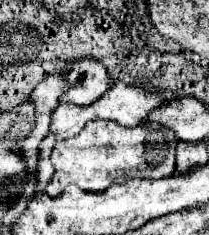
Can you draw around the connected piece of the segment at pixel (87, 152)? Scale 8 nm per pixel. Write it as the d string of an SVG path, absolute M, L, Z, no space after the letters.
M93 121L87 123L85 129L73 139L65 139L53 147L51 163L55 167L55 175L45 189L51 197L65 191L67 185L77 185L83 191L105 191L113 183L123 183L125 179L163 179L175 173L175 147L179 139L173 131L165 127L137 125L137 127L121 127L113 121Z

